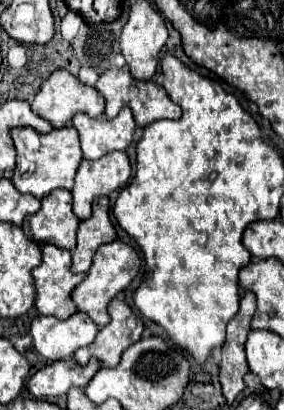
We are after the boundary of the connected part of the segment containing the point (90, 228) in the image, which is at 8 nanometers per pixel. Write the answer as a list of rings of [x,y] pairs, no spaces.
[[[98,197],[94,199],[92,217],[86,221],[80,221],[78,245],[72,251],[72,273],[86,273],[92,265],[92,257],[96,249],[116,239],[116,231],[108,211],[110,211],[108,197]]]

